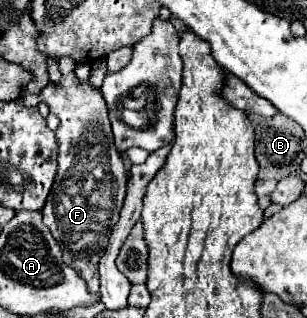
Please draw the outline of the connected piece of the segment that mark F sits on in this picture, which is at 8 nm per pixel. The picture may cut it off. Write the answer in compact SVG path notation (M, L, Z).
M62 57L60 61L60 73L62 79L58 83L46 85L40 93L36 95L24 95L22 103L24 105L40 105L46 103L50 107L50 113L58 115L60 127L58 127L58 143L60 143L60 155L58 155L58 173L54 179L54 187L50 193L50 199L46 201L42 215L44 215L44 225L50 229L52 237L60 243L62 247L62 259L66 265L70 265L74 271L80 273L80 277L86 281L90 293L98 293L98 261L106 251L110 233L118 221L124 195L126 195L126 169L120 153L116 151L114 145L106 145L110 141L112 129L110 129L110 119L108 119L108 107L100 91L92 87L88 81L80 83L80 79L74 73L74 61L70 57Z

